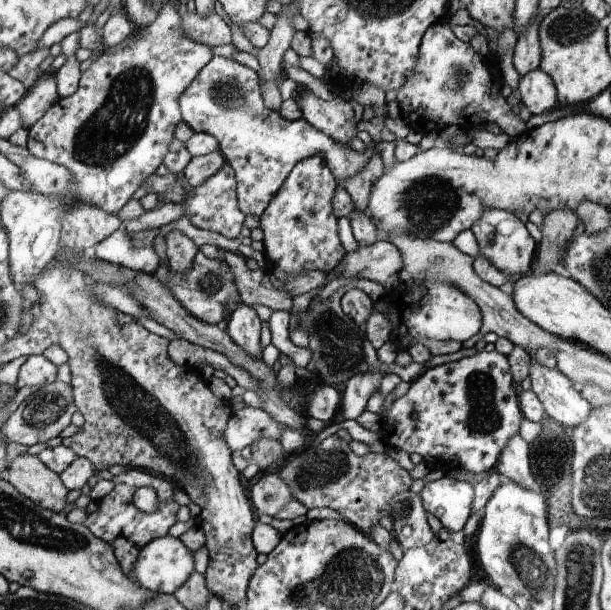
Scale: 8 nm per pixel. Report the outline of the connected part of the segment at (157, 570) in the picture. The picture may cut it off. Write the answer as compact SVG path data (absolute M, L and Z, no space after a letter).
M168 534L152 540L136 552L132 574L135 575L136 580L140 582L142 587L150 591L174 594L190 579L194 572L194 551L190 550L181 538L175 538Z

